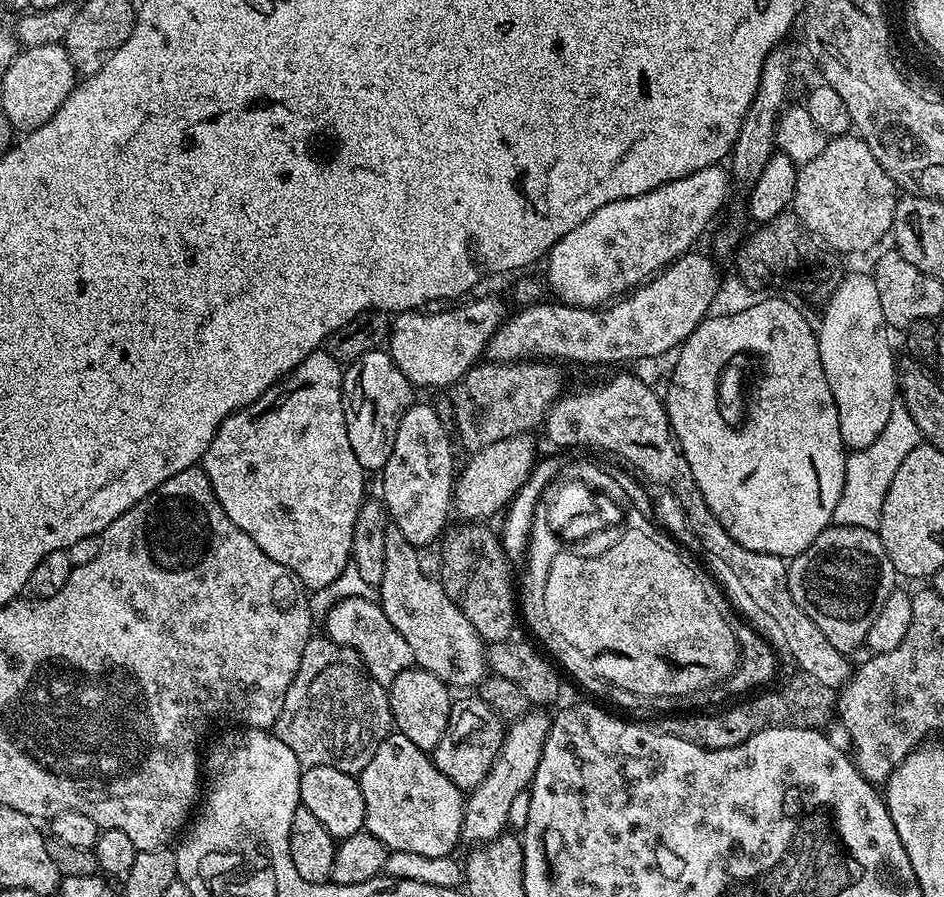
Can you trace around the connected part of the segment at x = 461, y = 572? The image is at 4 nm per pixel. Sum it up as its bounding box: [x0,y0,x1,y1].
[438,522,518,644]

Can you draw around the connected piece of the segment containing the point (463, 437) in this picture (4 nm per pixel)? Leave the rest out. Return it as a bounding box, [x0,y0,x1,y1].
[454,362,565,454]

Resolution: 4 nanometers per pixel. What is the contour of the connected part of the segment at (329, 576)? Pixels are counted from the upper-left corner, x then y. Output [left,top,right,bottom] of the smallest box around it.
[202,350,366,590]

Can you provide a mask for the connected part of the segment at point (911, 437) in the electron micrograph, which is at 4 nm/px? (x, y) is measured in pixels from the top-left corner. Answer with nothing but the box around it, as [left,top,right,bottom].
[833,406,921,531]

